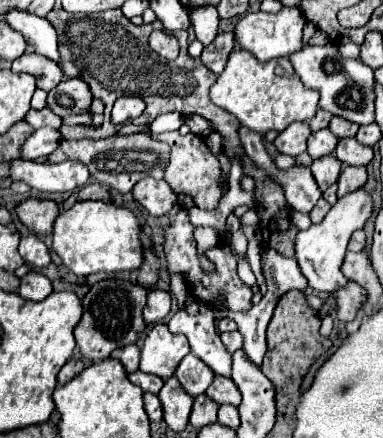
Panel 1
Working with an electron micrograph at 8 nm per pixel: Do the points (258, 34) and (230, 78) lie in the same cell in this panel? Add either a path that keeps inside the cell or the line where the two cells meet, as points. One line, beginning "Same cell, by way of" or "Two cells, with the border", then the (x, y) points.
Two cells, with the border (241, 47), (245, 51), (251, 52), (260, 62), (269, 62), (270, 60), (276, 58), (289, 57)

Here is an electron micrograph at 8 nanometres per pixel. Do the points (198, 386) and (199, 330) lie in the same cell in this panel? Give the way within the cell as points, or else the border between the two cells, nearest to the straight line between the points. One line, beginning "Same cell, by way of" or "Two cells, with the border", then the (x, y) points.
Two cells, with the border (191, 351), (204, 364), (207, 364), (215, 375)

